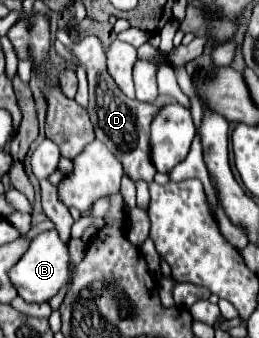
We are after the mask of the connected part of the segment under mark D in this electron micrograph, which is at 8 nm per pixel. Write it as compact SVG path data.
M87 36L83 40L67 40L65 42L71 52L81 60L81 64L87 70L87 80L89 80L89 118L95 128L97 140L101 140L123 164L123 174L129 176L133 182L147 180L153 182L155 176L155 166L149 156L149 124L153 116L157 114L157 106L145 104L139 100L129 100L113 82L105 68L105 48L101 46L101 40L95 36Z

